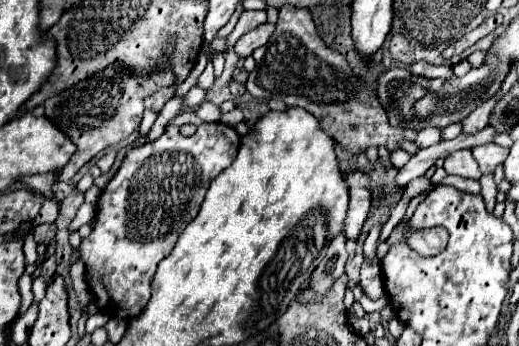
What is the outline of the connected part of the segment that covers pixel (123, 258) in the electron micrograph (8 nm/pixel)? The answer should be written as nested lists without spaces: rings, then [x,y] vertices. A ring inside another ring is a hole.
[[[183,111],[157,141],[129,151],[121,169],[103,189],[95,227],[79,249],[99,311],[119,319],[131,319],[143,311],[159,261],[171,253],[181,231],[197,217],[209,183],[233,163],[239,145],[241,137],[233,127],[205,123],[195,111]],[[183,123],[195,123],[197,133],[183,137],[179,133]]]

